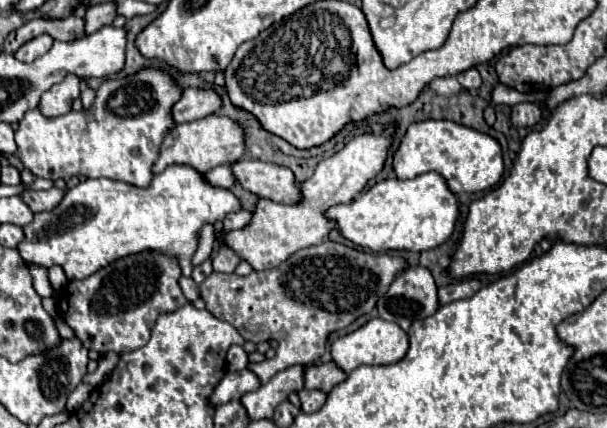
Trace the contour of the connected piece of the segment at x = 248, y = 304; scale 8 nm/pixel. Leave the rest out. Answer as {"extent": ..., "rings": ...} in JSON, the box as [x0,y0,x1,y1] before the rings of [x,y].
{"extent":[199,240,407,384],"rings":[[[327,240],[319,246],[295,252],[287,262],[273,270],[251,272],[249,276],[211,272],[199,284],[199,292],[207,310],[233,324],[245,340],[277,340],[275,358],[247,366],[265,384],[287,366],[309,366],[321,358],[329,334],[347,328],[359,316],[369,314],[377,300],[387,292],[393,278],[407,266],[405,258],[399,256],[363,252]]]}

